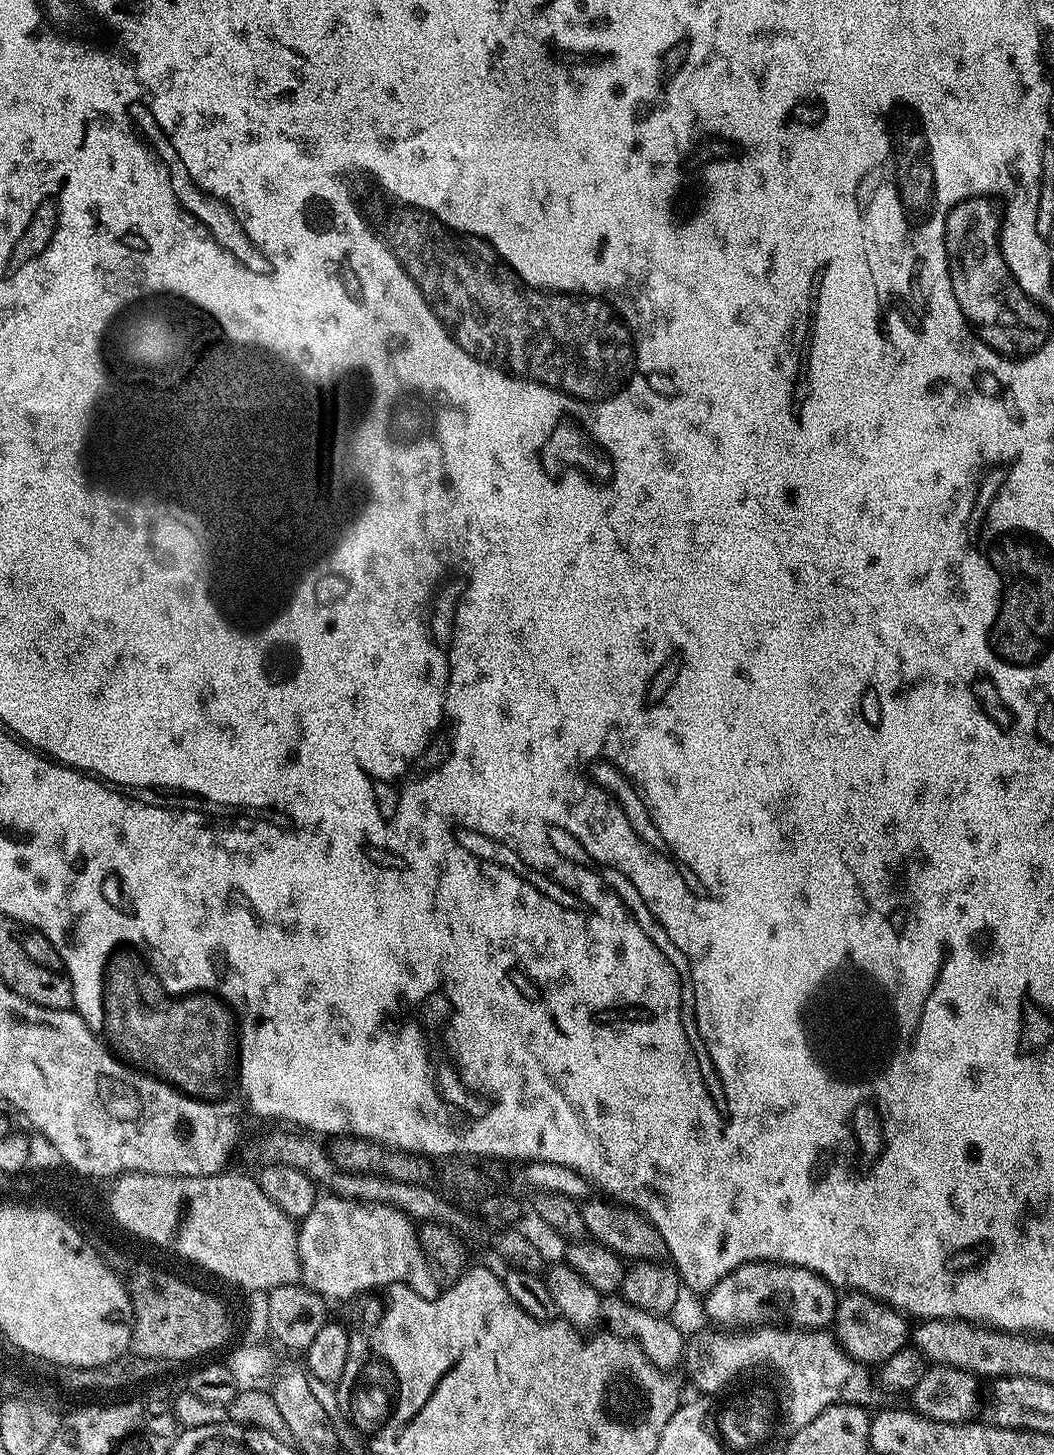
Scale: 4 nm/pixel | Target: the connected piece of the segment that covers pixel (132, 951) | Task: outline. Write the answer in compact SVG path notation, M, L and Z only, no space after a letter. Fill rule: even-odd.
M120 944L115 952L108 957L108 967L104 969L104 1030L103 1035L106 1037L106 1044L109 1049L119 1059L127 1062L131 1067L148 1073L149 1076L154 1076L158 1080L164 1081L165 1084L172 1085L178 1092L184 1093L185 1096L191 1096L193 1100L203 1100L205 1102L220 1102L223 1096L228 1096L233 1091L234 1093L240 1087L241 1072L241 1057L248 1046L248 1024L240 1009L235 1008L229 1001L228 996L225 996L224 991L219 989L213 990L208 988L196 988L188 990L184 993L177 993L171 996L168 993L169 979L165 976L162 965L154 962L154 958L150 958L150 954L146 950L142 950L132 945Z

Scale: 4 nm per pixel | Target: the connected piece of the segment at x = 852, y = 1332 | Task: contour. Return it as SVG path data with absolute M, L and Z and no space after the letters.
M849 1291L837 1299L834 1335L840 1349L851 1360L857 1360L865 1366L879 1366L894 1358L894 1354L898 1354L898 1350L909 1343L910 1320L905 1313L897 1312L889 1304L883 1304L865 1292Z

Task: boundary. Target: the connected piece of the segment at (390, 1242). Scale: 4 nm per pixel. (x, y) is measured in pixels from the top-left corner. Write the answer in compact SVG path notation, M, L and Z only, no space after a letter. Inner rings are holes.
M335 1194L321 1195L314 1202L314 1210L303 1216L298 1224L298 1254L300 1280L304 1287L314 1290L329 1301L348 1300L371 1293L371 1288L383 1290L389 1284L404 1284L422 1298L439 1296L442 1284L439 1279L428 1280L430 1261L420 1244L417 1225L412 1217L389 1204L367 1204L361 1200L347 1200Z

